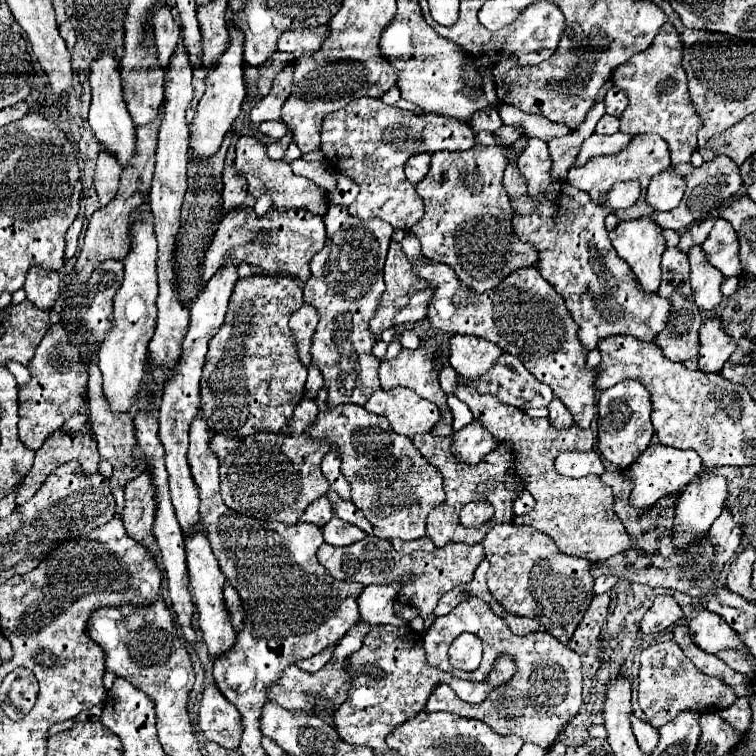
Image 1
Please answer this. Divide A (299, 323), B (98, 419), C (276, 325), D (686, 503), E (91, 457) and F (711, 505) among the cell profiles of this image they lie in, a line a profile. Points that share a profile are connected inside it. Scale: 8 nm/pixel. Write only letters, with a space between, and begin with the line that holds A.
A
B
C
D F
E

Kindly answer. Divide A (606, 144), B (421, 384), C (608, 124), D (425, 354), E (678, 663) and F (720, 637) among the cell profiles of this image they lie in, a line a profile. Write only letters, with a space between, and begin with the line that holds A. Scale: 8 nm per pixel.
A
B D
C
E
F

